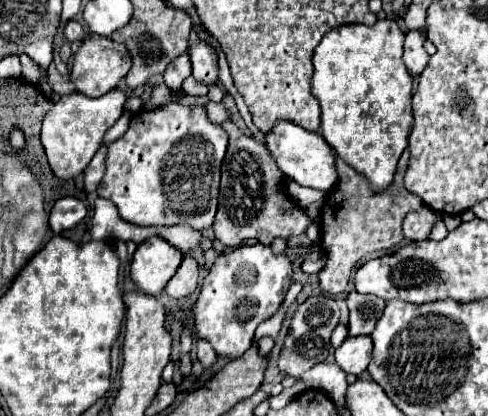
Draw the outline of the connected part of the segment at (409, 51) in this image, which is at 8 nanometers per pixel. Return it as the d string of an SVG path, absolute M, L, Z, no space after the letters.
M408 32L404 42L404 64L412 76L422 74L422 70L428 66L428 54L424 50L424 34L422 32Z

